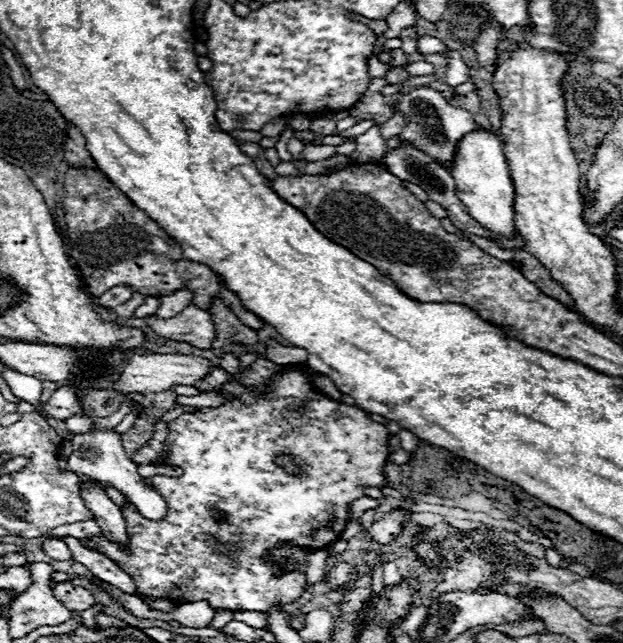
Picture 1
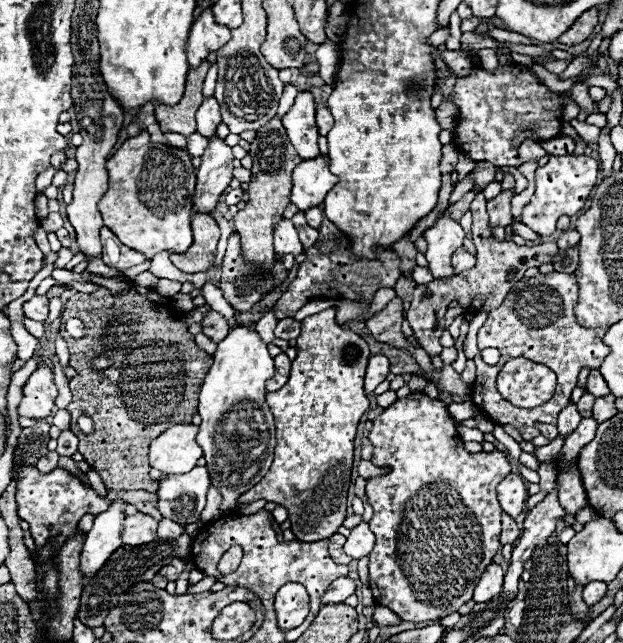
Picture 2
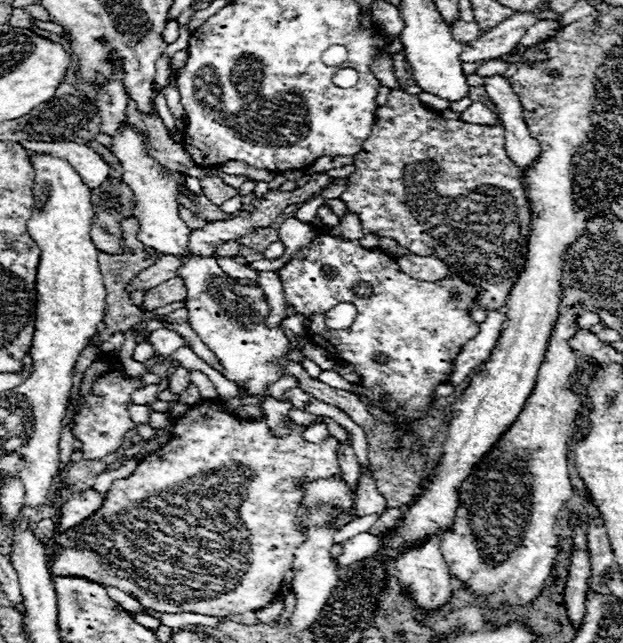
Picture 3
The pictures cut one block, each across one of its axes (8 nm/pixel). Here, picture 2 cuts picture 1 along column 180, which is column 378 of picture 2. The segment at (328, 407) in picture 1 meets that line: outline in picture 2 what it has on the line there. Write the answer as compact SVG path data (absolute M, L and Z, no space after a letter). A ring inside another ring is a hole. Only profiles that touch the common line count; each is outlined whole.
M412 392L406 398L398 398L392 406L384 408L384 412L372 420L372 430L368 434L368 440L374 444L374 454L372 454L372 464L378 468L386 468L386 474L376 476L376 478L368 478L366 480L366 496L374 508L374 516L370 520L370 530L376 534L376 546L372 550L370 558L370 590L374 594L376 604L380 606L388 606L392 612L396 612L402 620L406 622L426 622L426 620L440 620L452 612L456 612L462 604L466 604L468 600L472 600L476 582L480 578L480 574L488 568L488 564L492 564L494 554L500 548L500 504L496 500L496 486L502 478L506 478L510 474L510 460L506 458L506 454L494 450L494 452L478 452L472 454L464 448L458 430L456 430L456 422L448 412L448 404L444 404L442 400L434 400L430 396L426 396L424 392Z

